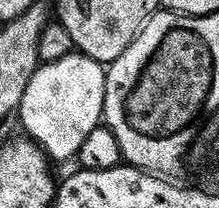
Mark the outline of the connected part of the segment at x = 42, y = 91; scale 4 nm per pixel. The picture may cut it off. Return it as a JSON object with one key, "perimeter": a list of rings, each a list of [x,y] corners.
{"perimeter":[[[73,50],[68,53],[66,56],[60,57],[56,61],[50,61],[41,63],[37,65],[34,73],[31,74],[31,78],[28,84],[26,84],[26,89],[22,94],[22,101],[19,105],[19,112],[17,114],[19,123],[21,127],[24,126],[23,130],[48,156],[53,160],[66,160],[70,157],[72,159],[79,153],[82,146],[83,140],[90,134],[90,132],[95,128],[95,126],[101,123],[104,111],[104,100],[105,100],[105,76],[106,70],[103,66],[103,63],[93,60],[92,57],[88,57],[80,51]]]}

